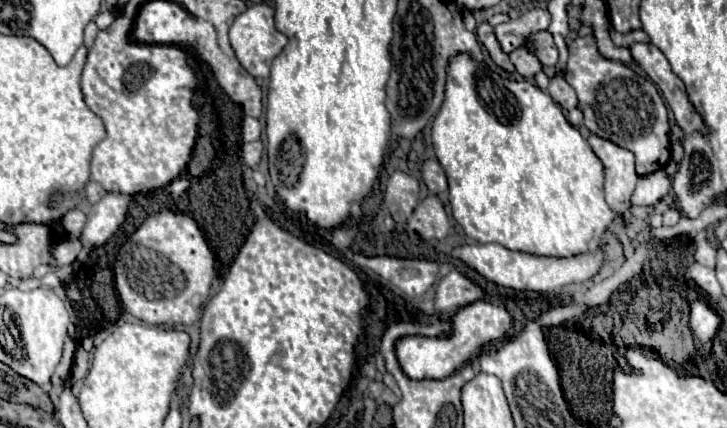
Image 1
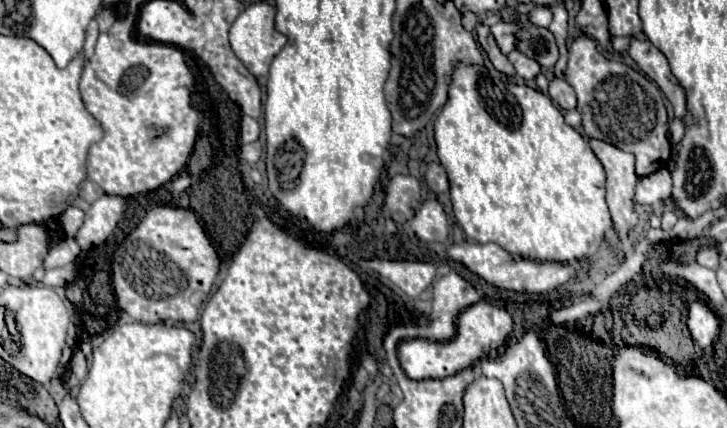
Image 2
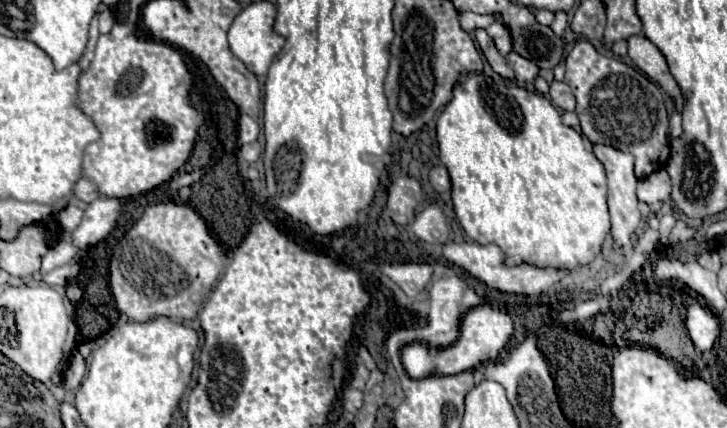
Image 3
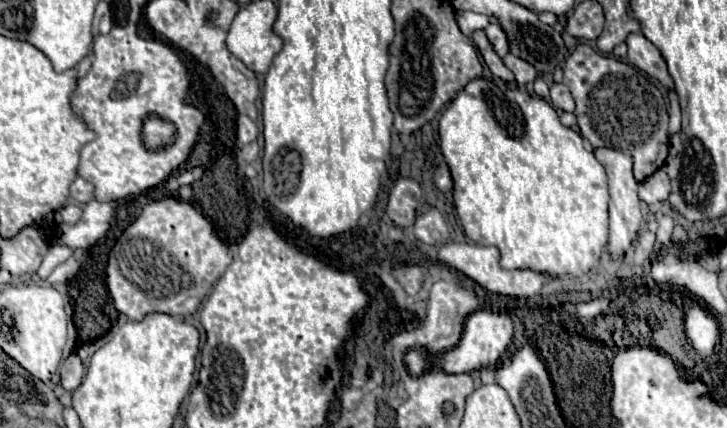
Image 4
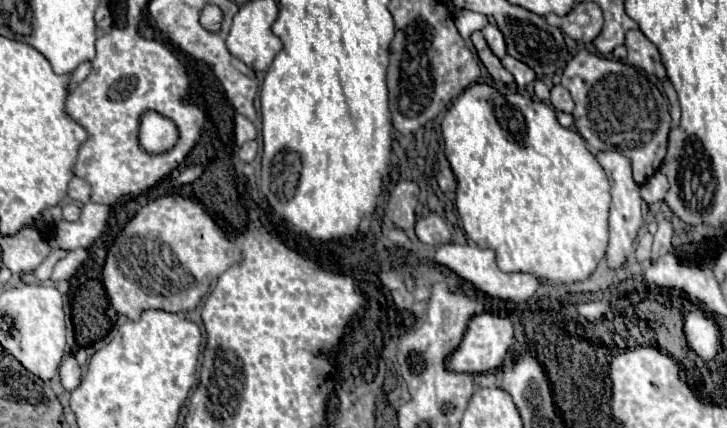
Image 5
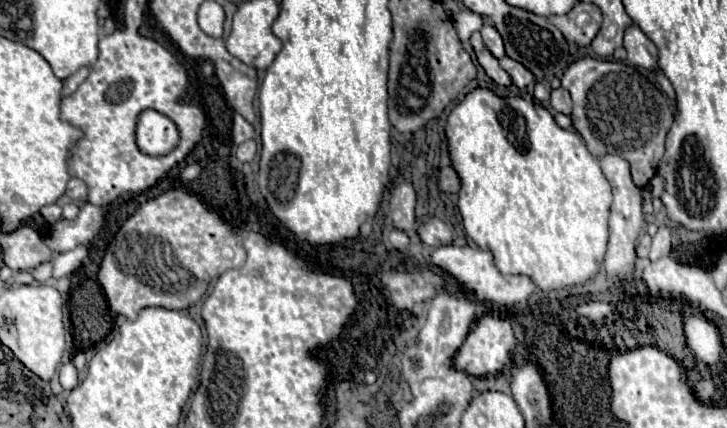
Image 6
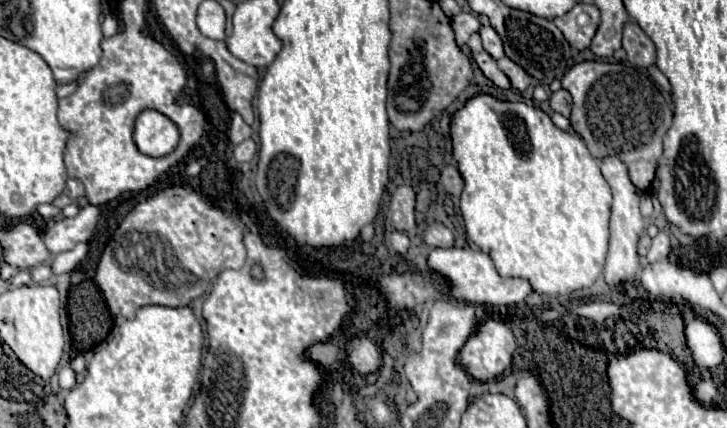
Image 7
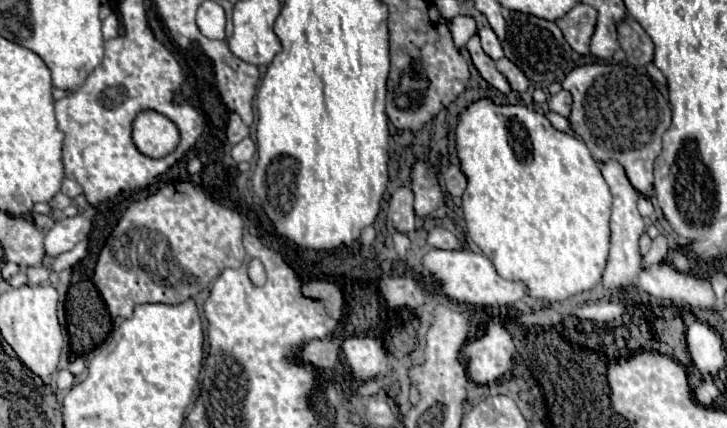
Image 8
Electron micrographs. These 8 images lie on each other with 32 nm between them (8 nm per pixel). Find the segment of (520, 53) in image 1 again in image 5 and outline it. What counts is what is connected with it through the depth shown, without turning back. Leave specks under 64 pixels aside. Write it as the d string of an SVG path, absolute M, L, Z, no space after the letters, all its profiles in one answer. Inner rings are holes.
M504 56L500 62L502 62L502 66L514 76L514 82L518 84L518 88L524 88L524 86L528 86L530 82L534 82L536 74L534 74L532 68L528 68L526 64L520 64L520 60L512 60L512 56Z

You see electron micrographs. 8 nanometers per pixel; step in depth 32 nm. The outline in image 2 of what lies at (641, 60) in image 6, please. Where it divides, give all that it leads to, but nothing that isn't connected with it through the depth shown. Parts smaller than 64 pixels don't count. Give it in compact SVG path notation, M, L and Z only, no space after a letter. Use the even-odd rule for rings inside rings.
M638 38L630 40L628 54L640 66L640 70L644 70L662 88L662 92L672 102L674 114L682 118L686 112L686 96L684 90L680 88L680 82L672 76L666 56L652 42L638 40Z

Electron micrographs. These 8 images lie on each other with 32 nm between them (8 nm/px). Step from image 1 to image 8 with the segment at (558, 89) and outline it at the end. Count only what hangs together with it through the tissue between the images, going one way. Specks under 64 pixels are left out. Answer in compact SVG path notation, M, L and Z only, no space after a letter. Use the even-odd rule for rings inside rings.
M560 90L558 94L550 96L548 106L550 106L550 110L552 110L552 112L556 112L556 114L560 114L560 116L568 118L568 116L570 116L570 108L572 108L572 96L570 96L570 92Z

